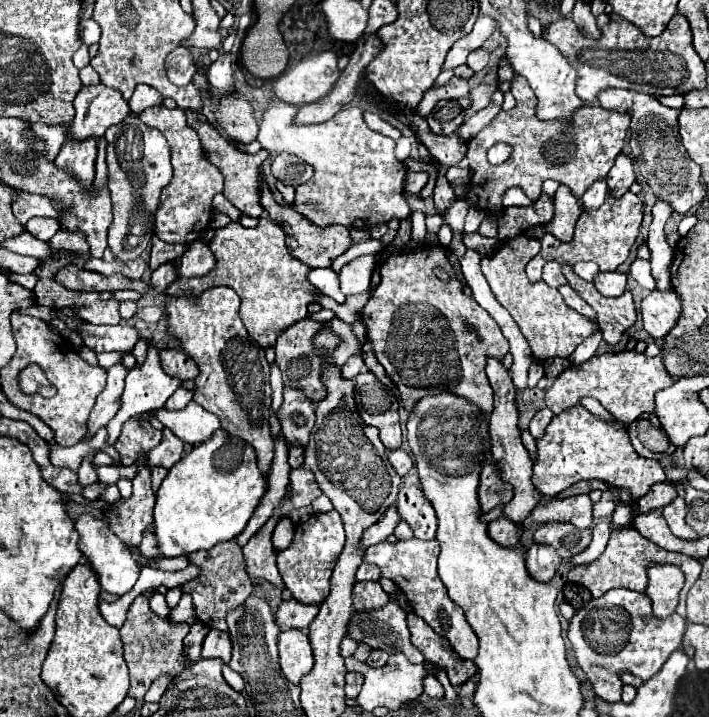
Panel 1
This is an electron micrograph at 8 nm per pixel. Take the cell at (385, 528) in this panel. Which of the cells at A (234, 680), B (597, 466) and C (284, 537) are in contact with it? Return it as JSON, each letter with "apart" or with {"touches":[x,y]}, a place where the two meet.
{"A":"apart","B":"apart","C":"apart"}

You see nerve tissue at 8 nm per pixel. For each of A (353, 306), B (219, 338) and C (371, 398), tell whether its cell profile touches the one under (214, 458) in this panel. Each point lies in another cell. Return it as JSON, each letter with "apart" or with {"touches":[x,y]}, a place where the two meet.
{"A":"apart","B":{"touches":[250,444]},"C":"apart"}

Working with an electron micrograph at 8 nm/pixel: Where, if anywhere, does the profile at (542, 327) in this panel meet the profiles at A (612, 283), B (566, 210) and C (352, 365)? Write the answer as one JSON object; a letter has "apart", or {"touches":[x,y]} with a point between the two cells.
{"A":"apart","B":{"touches":[533,235]},"C":"apart"}

